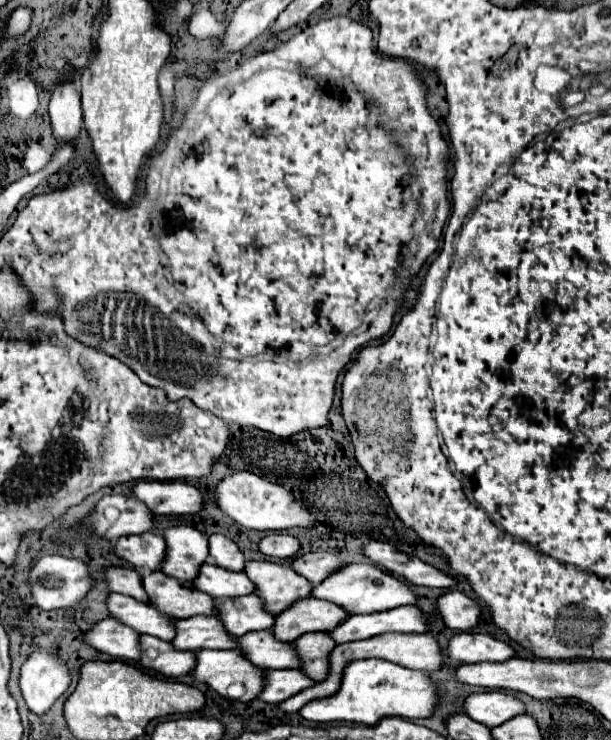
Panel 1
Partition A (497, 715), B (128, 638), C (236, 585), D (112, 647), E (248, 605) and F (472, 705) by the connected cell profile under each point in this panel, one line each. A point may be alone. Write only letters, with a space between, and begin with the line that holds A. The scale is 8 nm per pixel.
A F
B D
C
E

